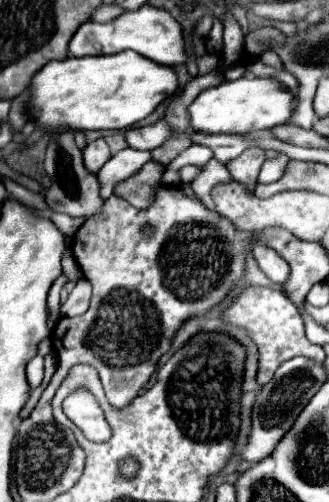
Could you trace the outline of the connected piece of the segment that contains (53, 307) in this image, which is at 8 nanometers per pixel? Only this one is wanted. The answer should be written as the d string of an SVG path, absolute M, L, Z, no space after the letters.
M63 274L56 278L54 284L52 284L50 288L50 294L48 294L48 312L52 314L52 316L60 316L60 290L62 290L62 286L68 282L68 279Z

